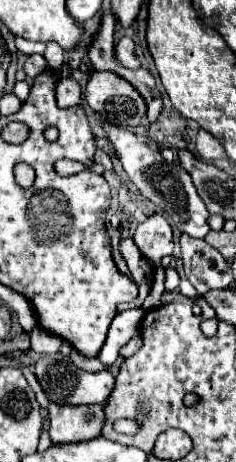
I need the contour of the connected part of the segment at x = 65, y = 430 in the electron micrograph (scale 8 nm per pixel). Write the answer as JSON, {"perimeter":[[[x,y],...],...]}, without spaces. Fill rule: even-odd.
{"perimeter":[[[50,401],[52,443],[78,443],[100,437],[104,427],[102,405],[58,405]]]}

